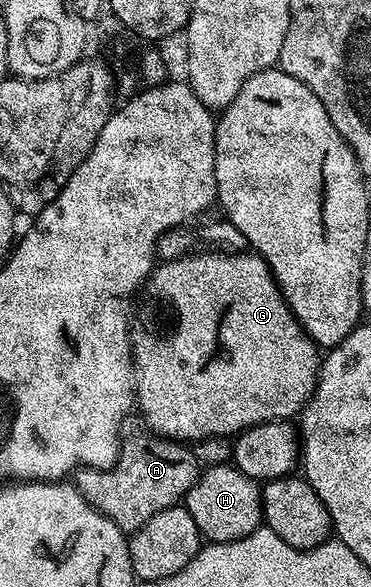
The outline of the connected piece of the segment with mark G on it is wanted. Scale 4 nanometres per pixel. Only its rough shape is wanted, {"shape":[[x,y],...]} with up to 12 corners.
{"shape":[[254,251],[156,264],[138,412],[180,443],[295,419],[321,349]]}

